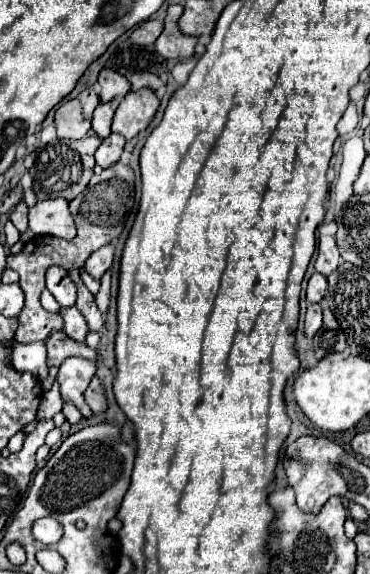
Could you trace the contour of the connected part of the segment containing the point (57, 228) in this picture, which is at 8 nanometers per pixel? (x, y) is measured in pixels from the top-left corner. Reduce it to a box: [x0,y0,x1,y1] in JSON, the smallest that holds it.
[29,199,75,239]

